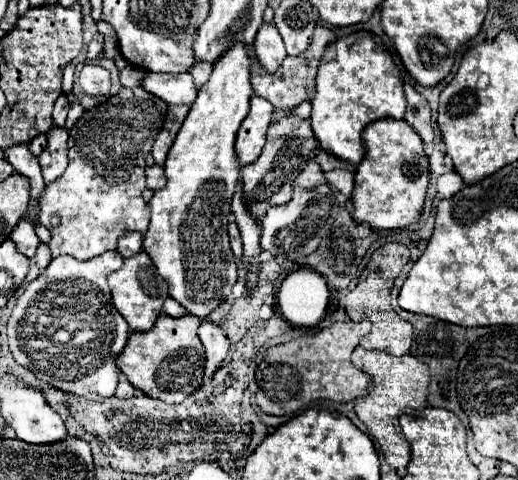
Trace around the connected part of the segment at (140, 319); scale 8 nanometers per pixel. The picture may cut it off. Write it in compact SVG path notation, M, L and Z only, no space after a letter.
M145 252L125 258L123 268L109 276L109 288L111 288L111 296L113 296L113 304L115 304L117 312L127 320L131 330L145 332L145 330L153 328L157 316L161 314L163 302L167 298L167 284L157 274L155 264L151 262L151 258Z

